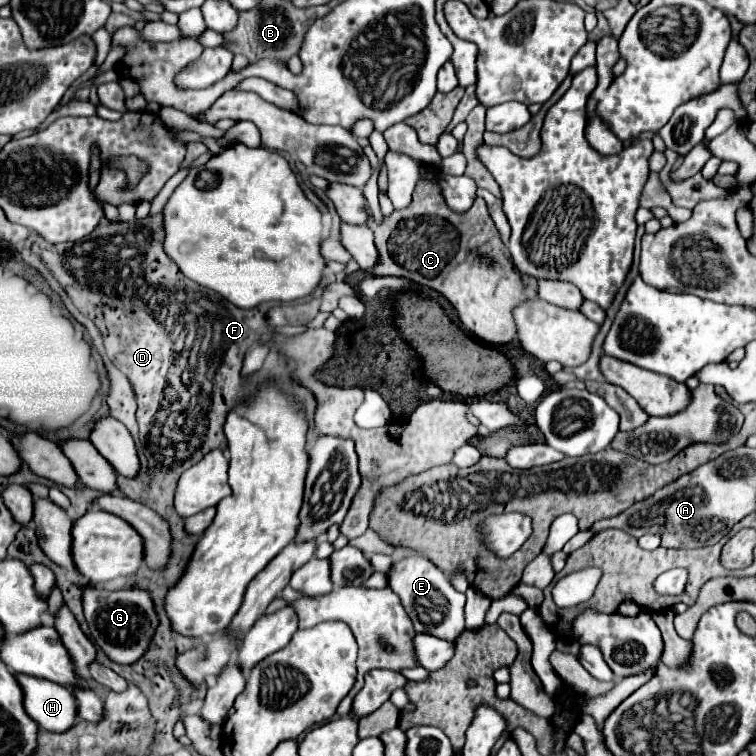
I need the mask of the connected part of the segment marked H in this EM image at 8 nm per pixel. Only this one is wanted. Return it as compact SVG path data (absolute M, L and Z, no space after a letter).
M16 675L22 689L22 703L26 713L46 731L66 731L76 723L76 703L66 687L56 687L48 679L32 679L30 675Z

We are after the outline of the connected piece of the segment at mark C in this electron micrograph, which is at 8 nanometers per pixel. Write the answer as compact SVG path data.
M420 179L420 183L416 183L412 203L406 209L392 211L392 215L386 215L382 223L376 223L374 217L368 213L368 227L374 231L376 247L380 251L380 263L366 273L374 277L404 277L416 285L430 287L442 293L456 307L462 325L486 343L502 345L516 337L512 309L518 303L536 297L536 279L518 273L512 259L504 251L500 251L500 245L504 243L500 241L500 233L490 219L482 197L476 197L474 205L468 211L456 213L444 203L444 197L440 195L440 185L434 179Z

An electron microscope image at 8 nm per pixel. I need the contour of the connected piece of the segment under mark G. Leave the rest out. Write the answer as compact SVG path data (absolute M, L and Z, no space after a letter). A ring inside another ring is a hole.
M84 587L84 615L90 627L90 637L112 661L122 665L130 665L146 653L152 633L158 625L150 595L140 589L106 591L98 587Z

